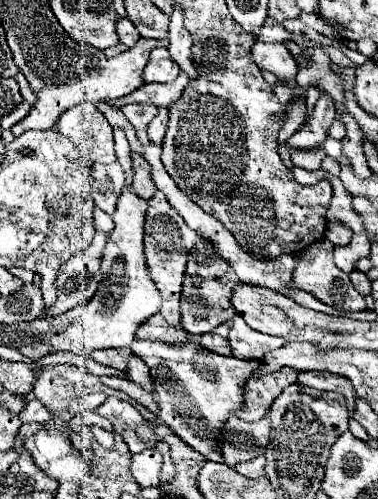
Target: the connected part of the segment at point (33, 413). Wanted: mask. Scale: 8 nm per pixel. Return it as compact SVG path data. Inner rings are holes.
M38 399L28 401L28 405L20 411L20 421L22 421L22 423L32 423L32 421L46 423L48 419L50 419L50 411L44 409L44 405L42 405Z

